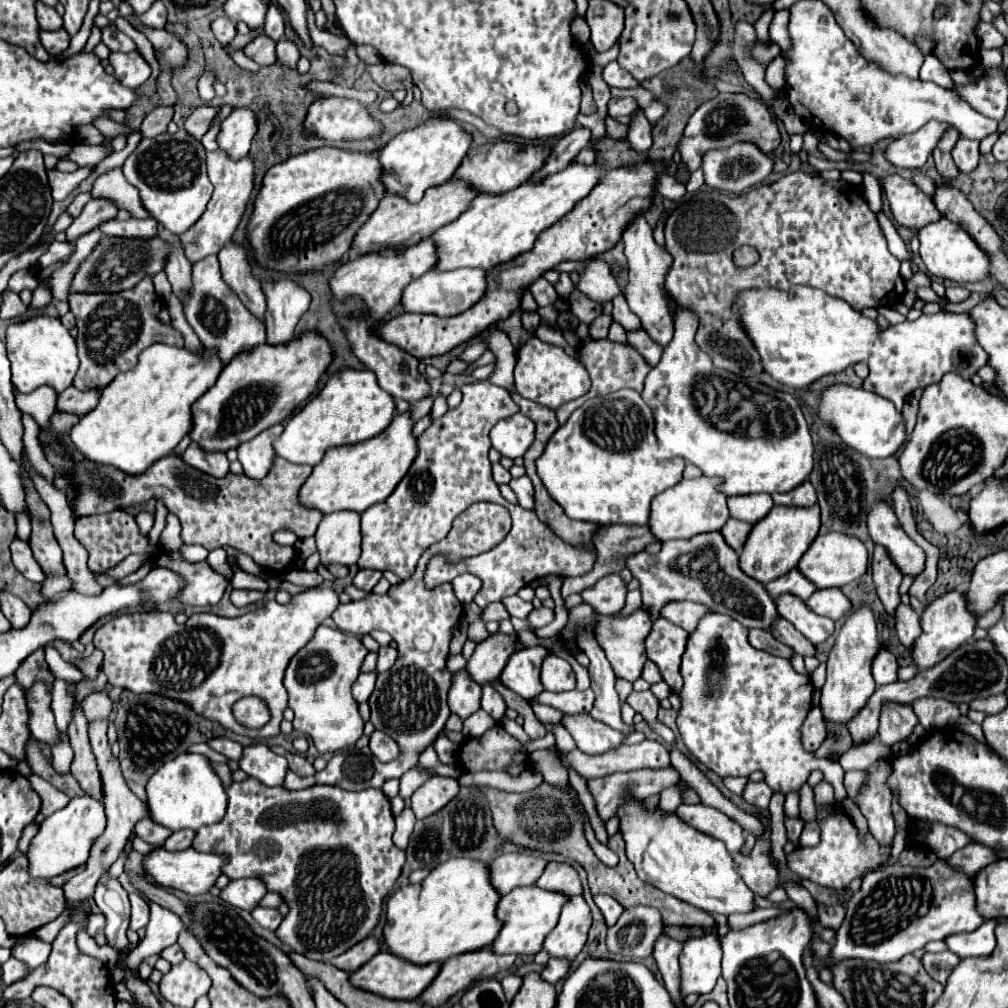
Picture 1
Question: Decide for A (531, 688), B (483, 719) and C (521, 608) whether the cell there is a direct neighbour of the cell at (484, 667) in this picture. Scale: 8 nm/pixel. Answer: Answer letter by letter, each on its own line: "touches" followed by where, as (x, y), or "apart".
A: touches (505, 665)
B: apart
C: apart

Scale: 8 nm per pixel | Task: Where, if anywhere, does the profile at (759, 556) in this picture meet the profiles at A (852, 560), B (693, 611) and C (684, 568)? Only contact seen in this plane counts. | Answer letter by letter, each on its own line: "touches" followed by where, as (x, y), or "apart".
A: touches (806, 550)
B: apart
C: touches (748, 574)

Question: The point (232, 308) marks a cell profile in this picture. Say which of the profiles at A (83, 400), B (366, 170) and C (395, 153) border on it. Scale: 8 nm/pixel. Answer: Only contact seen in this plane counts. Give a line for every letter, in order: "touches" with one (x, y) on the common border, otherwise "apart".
A: apart
B: apart
C: apart

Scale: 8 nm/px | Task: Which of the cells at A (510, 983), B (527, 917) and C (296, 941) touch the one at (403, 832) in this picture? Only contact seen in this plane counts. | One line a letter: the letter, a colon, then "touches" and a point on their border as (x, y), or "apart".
A: apart
B: apart
C: touches (392, 836)

